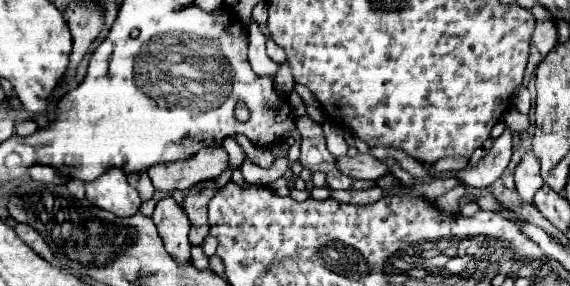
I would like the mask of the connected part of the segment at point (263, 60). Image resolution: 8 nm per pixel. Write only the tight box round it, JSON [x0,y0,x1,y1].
[249,18,277,76]

